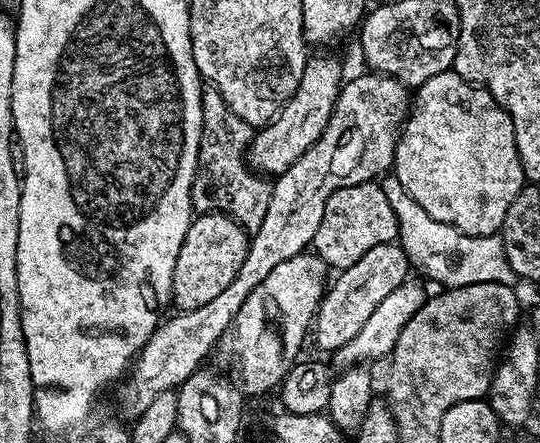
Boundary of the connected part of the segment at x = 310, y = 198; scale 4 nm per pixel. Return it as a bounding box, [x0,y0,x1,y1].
[121,71,411,419]

